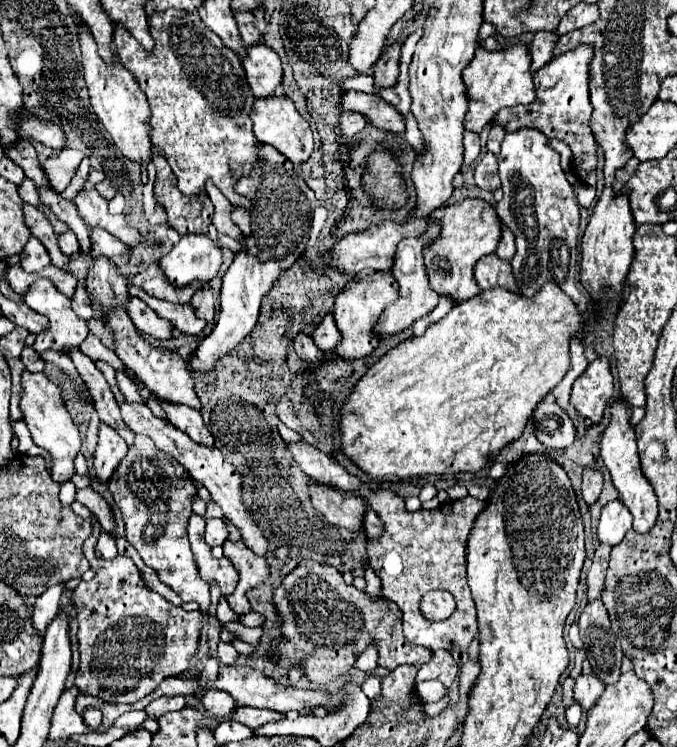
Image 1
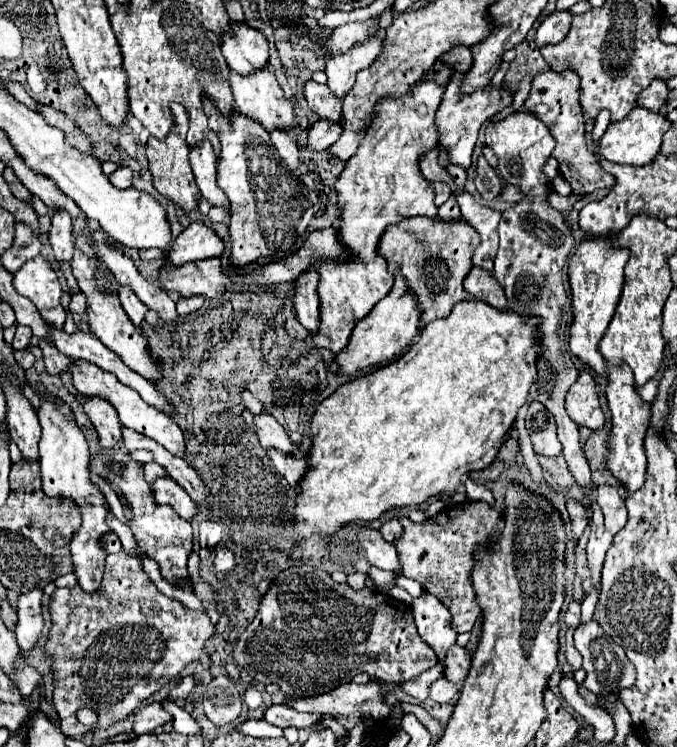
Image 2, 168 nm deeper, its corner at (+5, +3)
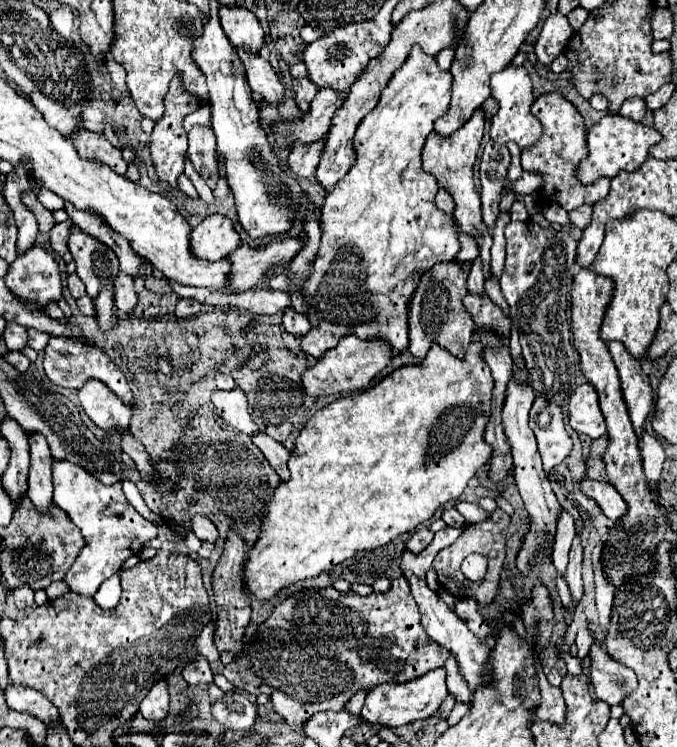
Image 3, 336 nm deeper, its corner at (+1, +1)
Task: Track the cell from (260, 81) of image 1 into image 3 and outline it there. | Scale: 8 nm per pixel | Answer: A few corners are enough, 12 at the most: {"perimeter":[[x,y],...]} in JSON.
{"perimeter":[[221,7],[219,19],[235,47],[257,53],[265,33],[251,11]]}

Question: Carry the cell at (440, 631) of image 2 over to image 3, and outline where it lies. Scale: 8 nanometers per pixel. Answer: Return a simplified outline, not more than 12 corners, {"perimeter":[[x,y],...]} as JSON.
{"perimeter":[[447,659],[447,689],[457,703],[469,703],[471,693],[455,669],[455,659]]}

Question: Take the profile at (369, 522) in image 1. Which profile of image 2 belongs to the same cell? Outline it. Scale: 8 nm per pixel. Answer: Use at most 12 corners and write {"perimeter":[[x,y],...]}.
{"perimeter":[[397,519],[381,523],[381,535],[393,541],[401,535]]}

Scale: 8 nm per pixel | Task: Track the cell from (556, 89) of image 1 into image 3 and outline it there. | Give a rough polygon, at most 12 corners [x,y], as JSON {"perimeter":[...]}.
{"perimeter":[[561,95],[535,99],[543,137],[521,153],[543,175],[539,205],[595,205],[609,179],[581,187],[587,155],[579,111]]}

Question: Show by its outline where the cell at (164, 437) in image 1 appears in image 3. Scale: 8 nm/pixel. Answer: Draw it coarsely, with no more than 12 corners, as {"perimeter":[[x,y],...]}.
{"perimeter":[[51,337],[43,367],[55,385],[103,381],[131,405],[125,375],[99,345]]}

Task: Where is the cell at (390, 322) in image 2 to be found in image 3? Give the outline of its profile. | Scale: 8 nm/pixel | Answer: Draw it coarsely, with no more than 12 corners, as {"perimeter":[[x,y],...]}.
{"perimeter":[[343,337],[301,381],[311,397],[355,393],[391,361],[383,341]]}

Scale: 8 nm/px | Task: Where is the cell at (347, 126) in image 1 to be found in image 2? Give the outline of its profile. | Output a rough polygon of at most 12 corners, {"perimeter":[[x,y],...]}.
{"perimeter":[[319,119],[309,129],[307,145],[323,151],[339,139],[343,127]]}

